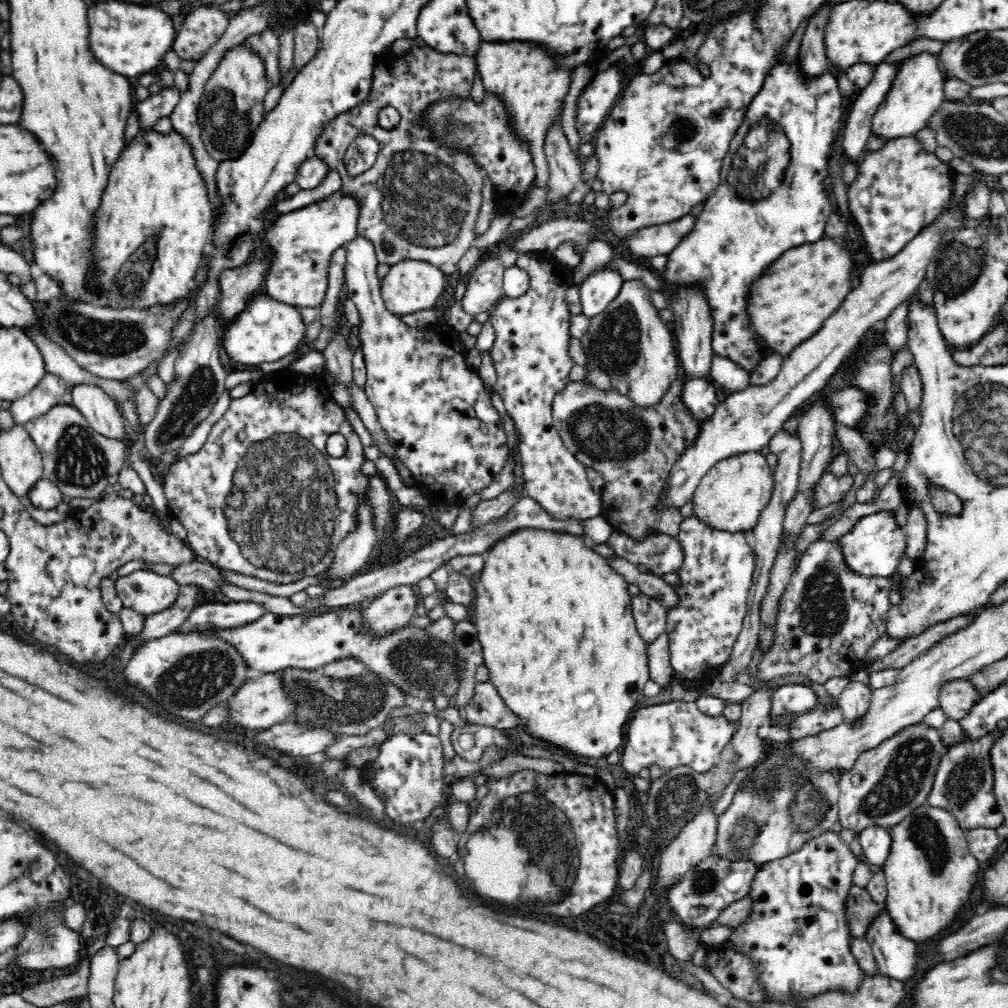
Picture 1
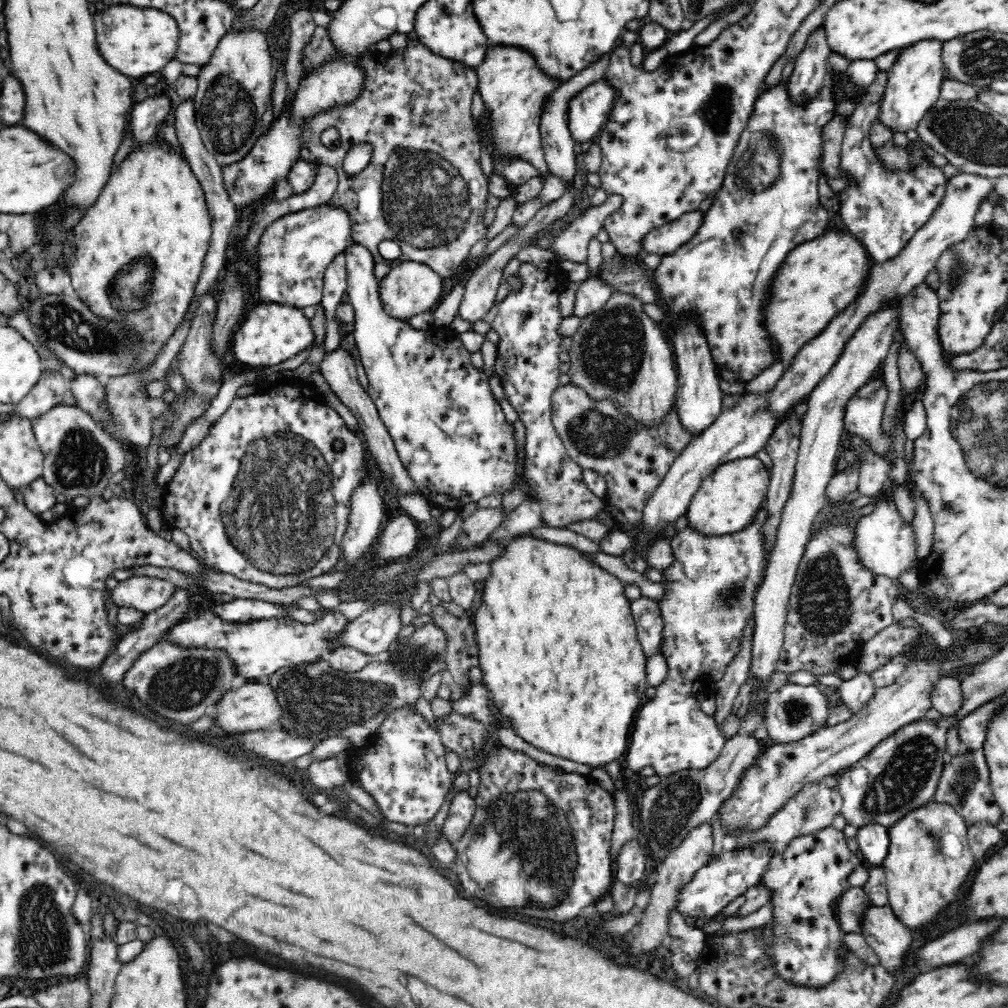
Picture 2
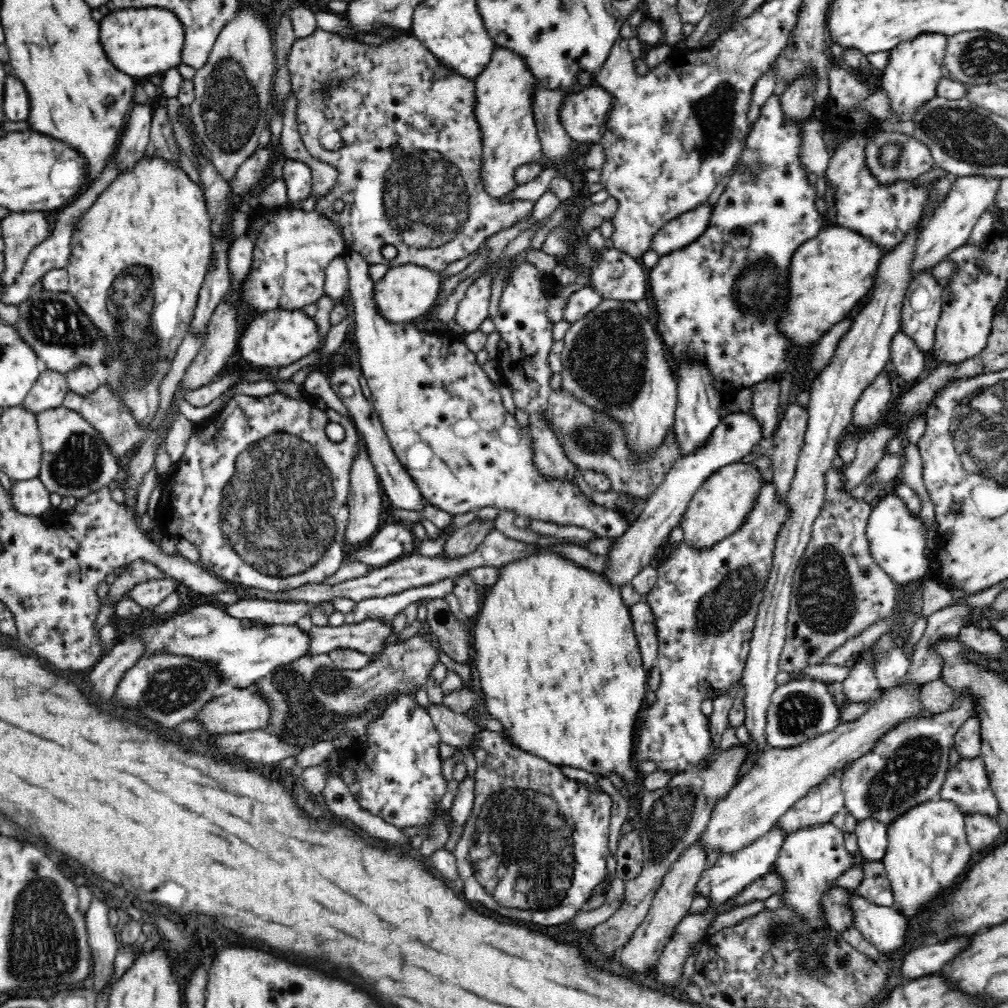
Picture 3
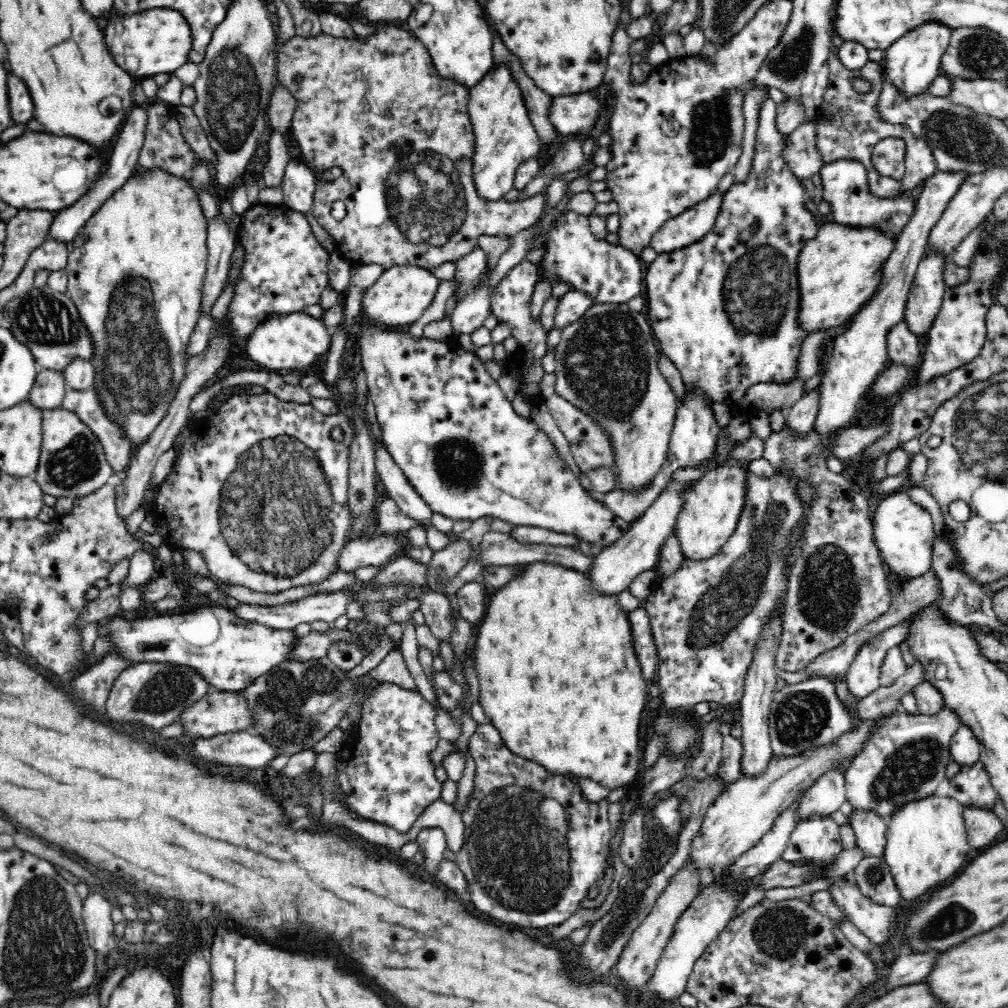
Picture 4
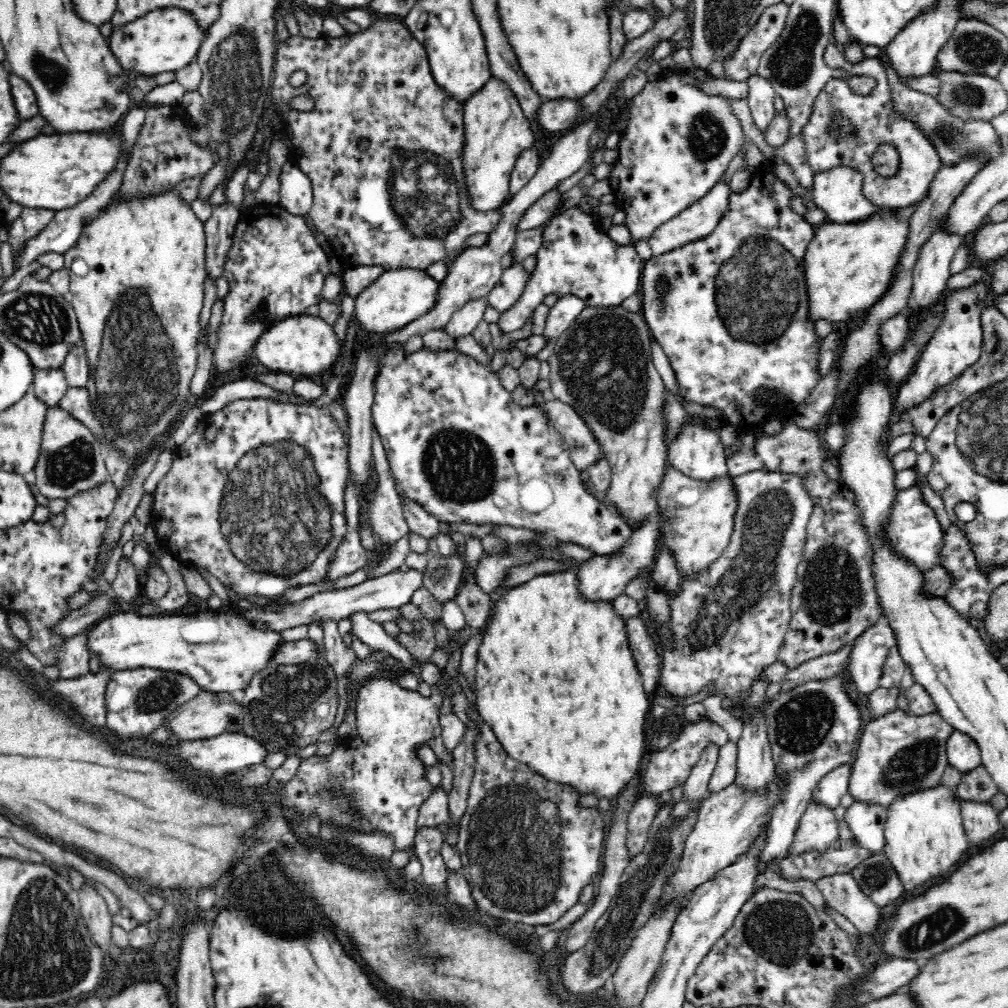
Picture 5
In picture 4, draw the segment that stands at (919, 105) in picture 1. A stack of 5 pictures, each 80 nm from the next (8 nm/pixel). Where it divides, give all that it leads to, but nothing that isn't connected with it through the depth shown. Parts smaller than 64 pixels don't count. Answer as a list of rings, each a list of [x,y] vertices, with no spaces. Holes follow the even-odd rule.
[[[926,22],[912,28],[885,51],[884,77],[902,94],[916,96],[926,93],[926,86],[934,77],[943,74],[941,71],[941,59],[948,49],[953,30],[938,22]]]

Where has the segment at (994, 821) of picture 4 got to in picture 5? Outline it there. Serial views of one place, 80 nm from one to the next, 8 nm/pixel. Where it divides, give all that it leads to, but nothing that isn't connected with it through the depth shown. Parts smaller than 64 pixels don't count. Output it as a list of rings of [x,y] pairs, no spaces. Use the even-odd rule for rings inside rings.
[[[962,799],[960,814],[966,836],[972,844],[988,842],[990,836],[994,836],[1001,829],[998,821],[999,812],[992,807],[990,801],[976,802]]]

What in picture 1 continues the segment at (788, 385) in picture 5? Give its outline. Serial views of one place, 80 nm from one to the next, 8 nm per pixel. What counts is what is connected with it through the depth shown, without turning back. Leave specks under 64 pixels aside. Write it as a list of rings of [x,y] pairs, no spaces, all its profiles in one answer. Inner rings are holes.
[[[779,60],[770,70],[770,73],[766,75],[764,84],[760,89],[760,92],[752,99],[746,114],[744,114],[744,122],[737,131],[737,134],[730,142],[730,148],[722,160],[723,168],[720,171],[720,184],[718,188],[713,192],[711,197],[708,197],[705,201],[704,210],[696,217],[696,224],[681,241],[676,245],[676,248],[670,254],[666,254],[666,265],[662,269],[661,278],[662,283],[671,291],[676,292],[680,289],[700,289],[708,307],[710,307],[710,315],[712,315],[712,350],[714,354],[728,358],[738,365],[742,366],[744,370],[750,373],[760,364],[762,357],[762,349],[760,349],[760,340],[754,330],[751,318],[749,318],[748,312],[748,288],[750,284],[762,276],[762,272],[765,272],[778,260],[784,252],[791,248],[798,247],[804,243],[811,243],[817,241],[824,236],[825,226],[827,225],[827,218],[830,216],[830,211],[835,208],[835,203],[832,199],[828,199],[828,195],[824,191],[824,184],[822,180],[828,175],[828,158],[830,158],[830,150],[832,150],[832,142],[840,136],[844,126],[845,115],[847,113],[848,103],[845,101],[836,78],[833,75],[824,73],[823,75],[814,77],[809,81],[804,81],[800,77],[799,64],[797,62],[783,62]]]

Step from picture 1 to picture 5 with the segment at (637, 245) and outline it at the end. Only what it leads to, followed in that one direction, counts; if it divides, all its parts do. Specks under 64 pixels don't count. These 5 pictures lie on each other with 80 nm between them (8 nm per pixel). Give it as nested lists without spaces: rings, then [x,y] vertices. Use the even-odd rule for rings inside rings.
[[[720,178],[697,203],[691,204],[688,208],[680,212],[678,216],[671,218],[668,222],[659,226],[652,233],[652,236],[647,238],[646,241],[650,245],[650,249],[652,249],[652,256],[655,257],[666,252],[669,253],[677,247],[682,246],[682,244],[700,240],[710,235],[720,222],[721,216],[728,210],[731,196],[732,192],[728,180]]]

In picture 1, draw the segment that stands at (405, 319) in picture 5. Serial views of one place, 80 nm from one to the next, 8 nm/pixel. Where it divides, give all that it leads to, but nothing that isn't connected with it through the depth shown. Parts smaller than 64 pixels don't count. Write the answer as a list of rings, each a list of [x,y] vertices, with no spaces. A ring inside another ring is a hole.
[[[403,260],[394,264],[388,275],[382,279],[381,293],[388,311],[401,317],[418,311],[436,309],[438,298],[444,292],[444,284],[446,275],[436,266],[423,260]]]

